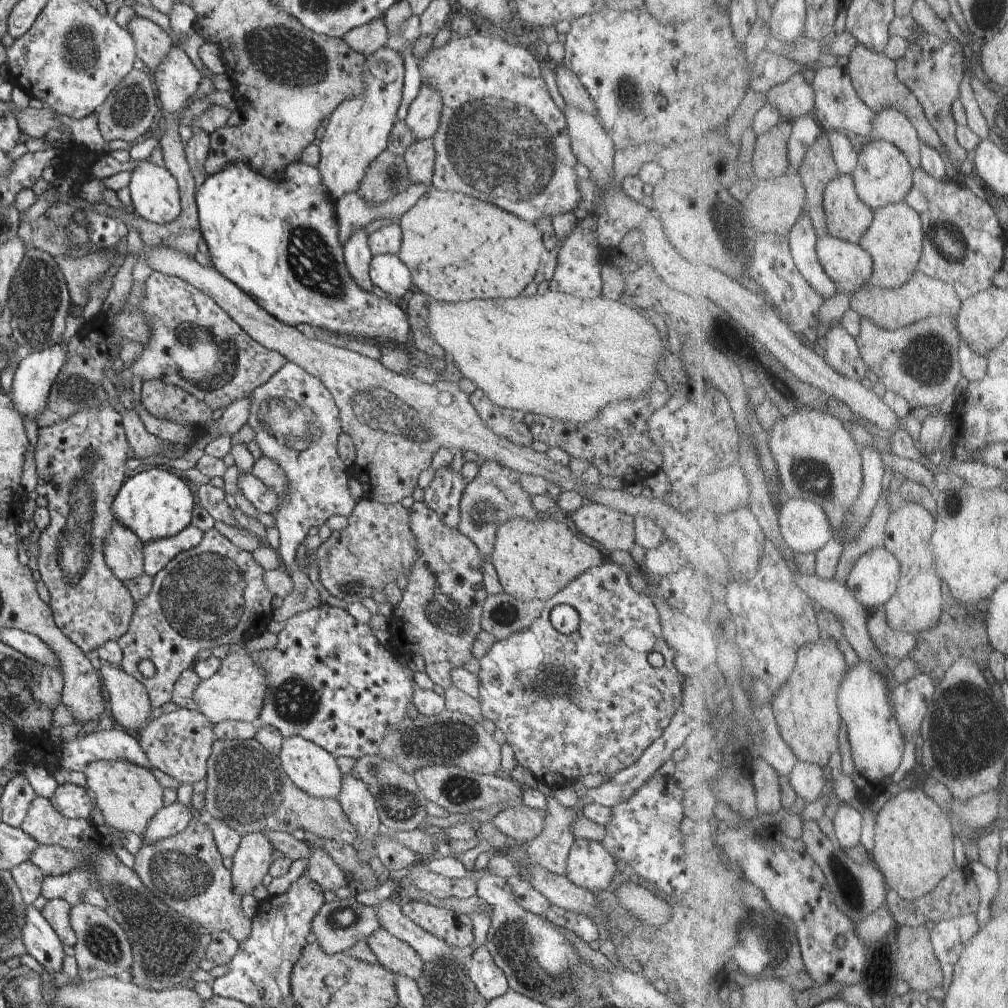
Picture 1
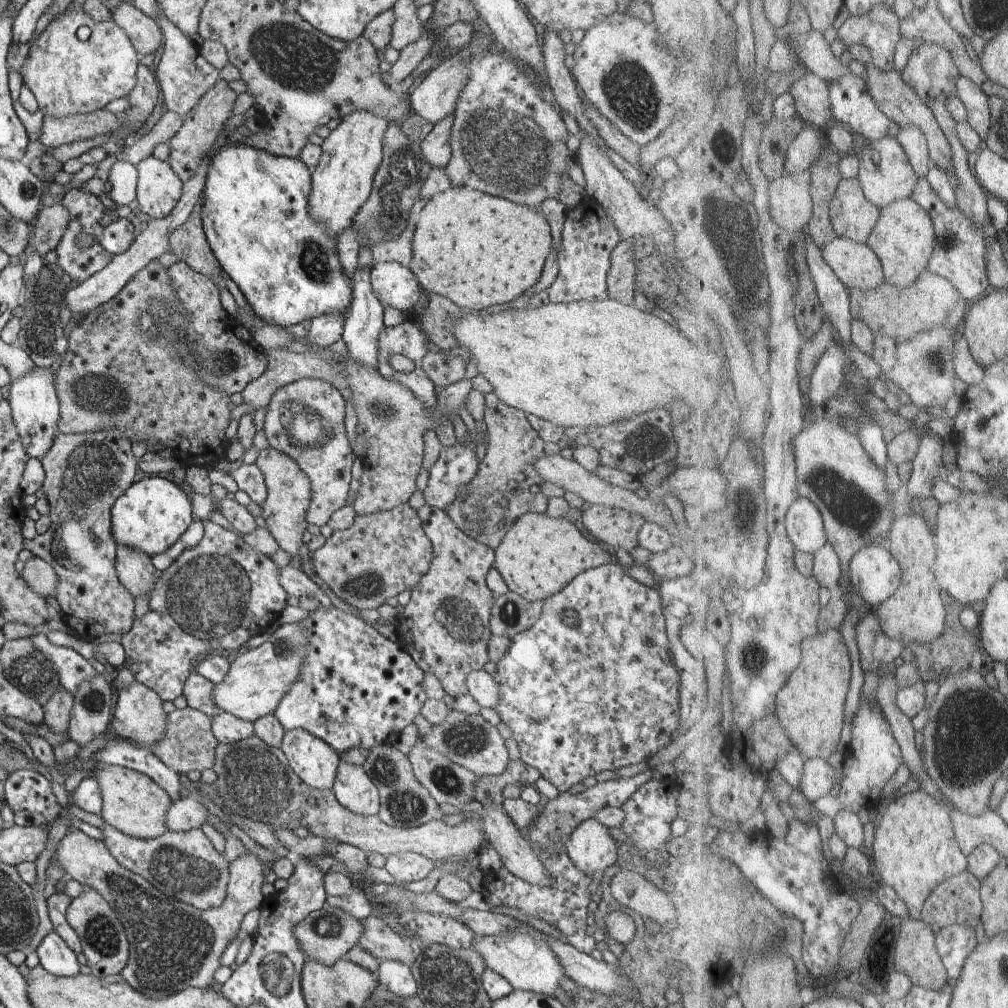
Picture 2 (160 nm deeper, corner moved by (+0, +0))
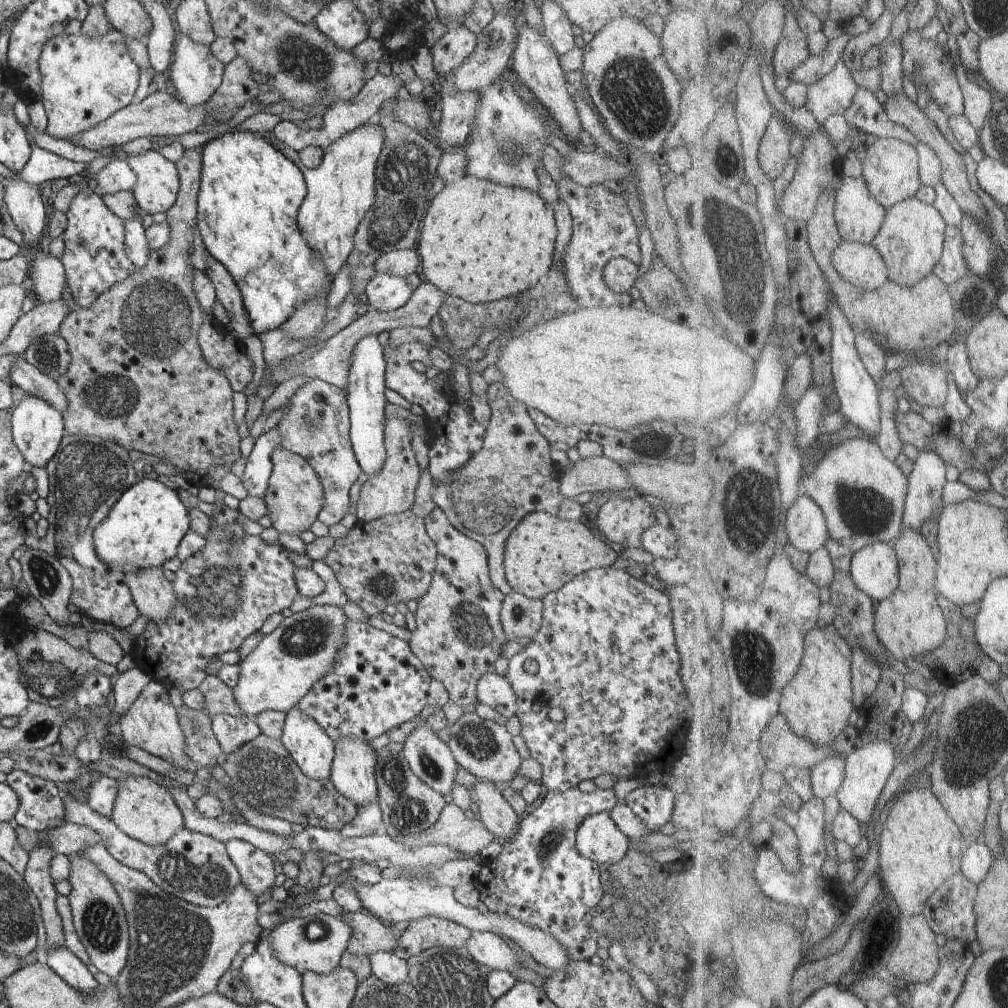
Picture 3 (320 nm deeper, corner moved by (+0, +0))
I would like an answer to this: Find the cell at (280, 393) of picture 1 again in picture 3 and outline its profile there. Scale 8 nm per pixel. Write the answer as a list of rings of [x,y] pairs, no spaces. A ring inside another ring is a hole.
[[[312,379],[298,388],[288,400],[287,408],[288,412],[284,412],[278,426],[281,445],[283,449],[304,457],[320,478],[324,490],[324,506],[316,518],[330,527],[340,522],[349,512],[350,489],[363,472],[356,461],[349,438],[347,392],[324,380]]]

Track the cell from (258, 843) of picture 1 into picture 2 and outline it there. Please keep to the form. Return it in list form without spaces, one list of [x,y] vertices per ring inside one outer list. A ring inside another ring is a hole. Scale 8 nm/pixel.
[[[73,828],[60,841],[50,865],[52,863],[58,863],[67,872],[67,876],[78,880],[80,884],[95,888],[110,904],[112,910],[115,910],[120,924],[123,924],[130,945],[127,966],[122,972],[124,980],[140,994],[158,1000],[162,997],[172,996],[188,987],[201,989],[218,987],[214,980],[214,972],[221,966],[220,956],[233,940],[233,936],[240,930],[244,916],[254,908],[260,909],[265,900],[260,888],[265,883],[268,868],[248,850],[244,856],[229,864],[229,881],[224,902],[219,907],[205,911],[198,910],[190,903],[176,900],[175,897],[164,898],[163,893],[152,886],[143,876],[122,866],[110,854],[103,840],[94,839],[78,828]]]

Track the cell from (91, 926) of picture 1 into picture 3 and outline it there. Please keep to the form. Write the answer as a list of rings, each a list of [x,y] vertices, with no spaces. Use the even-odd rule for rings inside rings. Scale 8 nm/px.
[[[80,852],[73,853],[69,860],[72,866],[68,878],[72,885],[69,904],[77,936],[88,952],[90,963],[110,978],[117,979],[123,972],[129,952],[128,918],[120,896],[112,888],[108,876],[104,876],[92,860],[84,858]]]

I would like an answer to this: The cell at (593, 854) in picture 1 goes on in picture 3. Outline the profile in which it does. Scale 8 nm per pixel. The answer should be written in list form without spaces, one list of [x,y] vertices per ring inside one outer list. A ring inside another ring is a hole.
[[[608,811],[587,816],[577,828],[577,851],[600,864],[616,864],[630,848],[631,839],[616,827]]]

